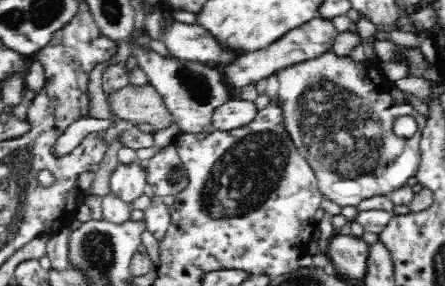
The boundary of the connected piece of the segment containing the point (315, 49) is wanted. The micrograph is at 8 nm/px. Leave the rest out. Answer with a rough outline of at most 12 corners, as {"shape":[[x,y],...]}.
{"shape":[[322,16],[265,49],[219,66],[232,96],[278,70],[331,50],[338,31]]}

